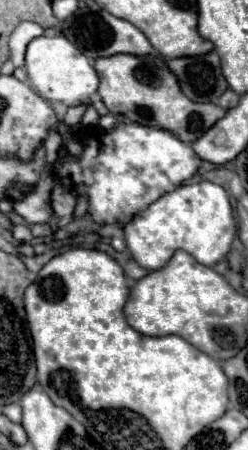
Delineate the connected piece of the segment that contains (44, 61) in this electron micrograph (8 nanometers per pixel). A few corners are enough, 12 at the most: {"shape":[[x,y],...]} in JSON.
{"shape":[[65,36],[27,46],[25,70],[49,102],[77,106],[97,72]]}

